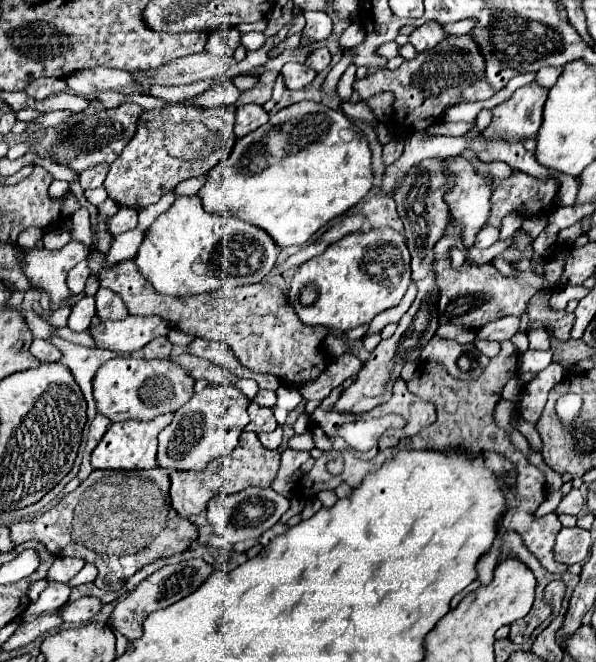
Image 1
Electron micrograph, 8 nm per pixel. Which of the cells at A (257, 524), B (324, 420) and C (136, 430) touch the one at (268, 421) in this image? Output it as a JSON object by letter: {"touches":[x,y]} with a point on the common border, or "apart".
{"A":"apart","B":"apart","C":"apart"}

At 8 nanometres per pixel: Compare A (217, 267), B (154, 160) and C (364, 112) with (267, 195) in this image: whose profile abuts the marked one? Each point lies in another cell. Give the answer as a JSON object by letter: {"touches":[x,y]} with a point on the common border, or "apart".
{"A":{"touches":[239,218]},"B":{"touches":[225,157]},"C":{"touches":[346,114]}}

